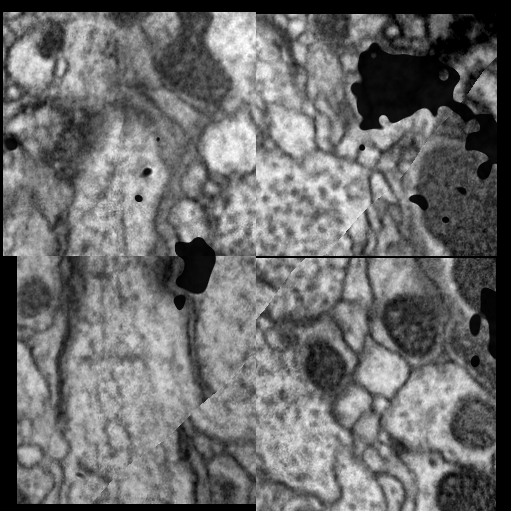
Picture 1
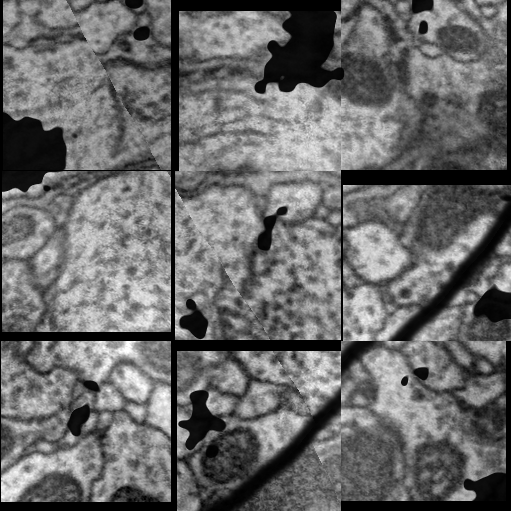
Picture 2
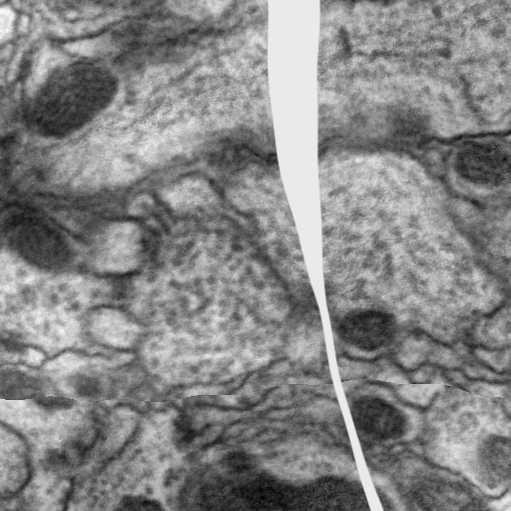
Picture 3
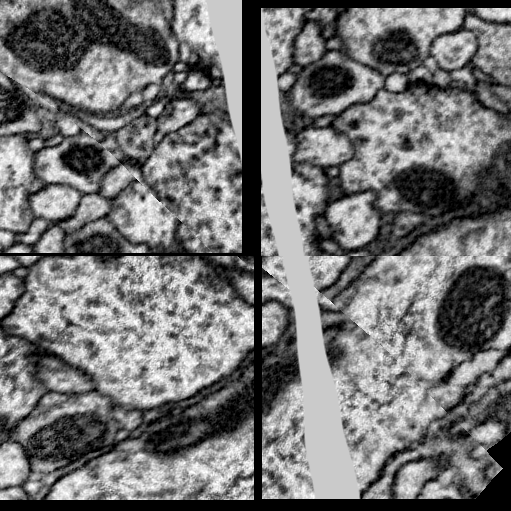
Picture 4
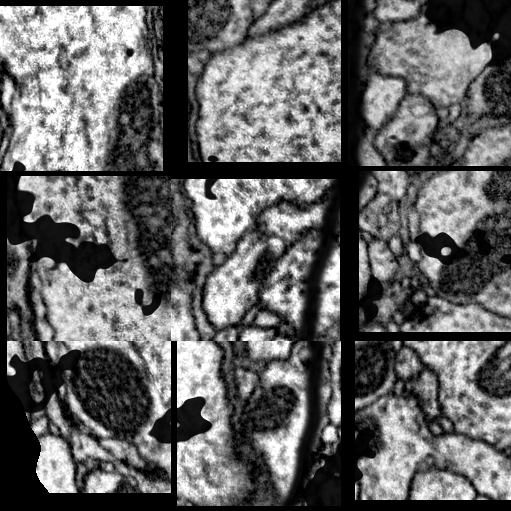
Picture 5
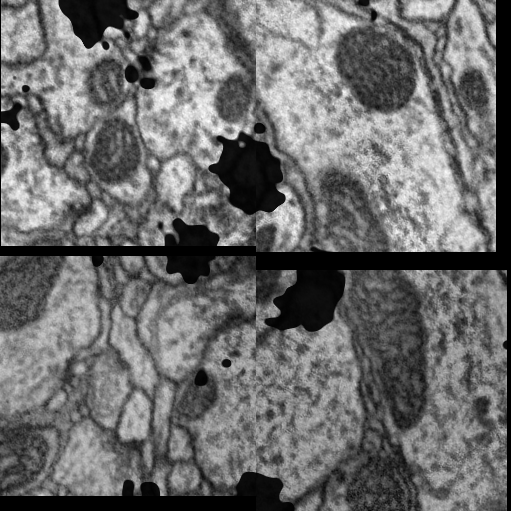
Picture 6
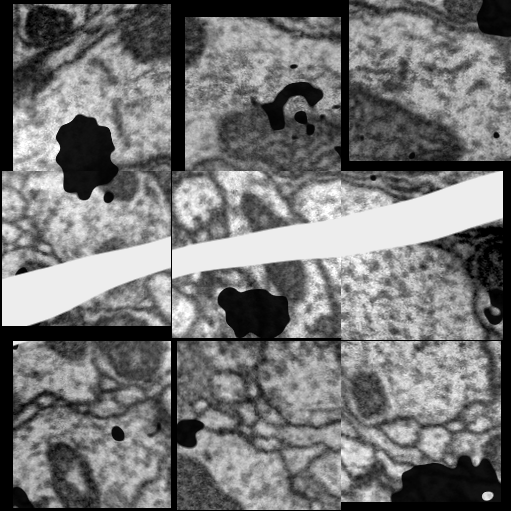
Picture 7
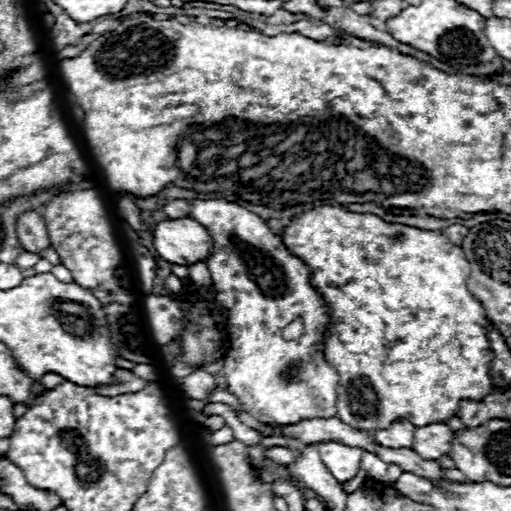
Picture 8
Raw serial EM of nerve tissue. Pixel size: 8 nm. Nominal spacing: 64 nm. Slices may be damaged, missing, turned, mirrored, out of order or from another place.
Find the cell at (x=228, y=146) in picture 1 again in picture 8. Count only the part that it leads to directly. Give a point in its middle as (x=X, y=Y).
(x=182, y=242)

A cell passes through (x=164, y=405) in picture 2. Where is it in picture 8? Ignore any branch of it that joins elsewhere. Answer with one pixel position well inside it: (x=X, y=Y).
(x=344, y=461)

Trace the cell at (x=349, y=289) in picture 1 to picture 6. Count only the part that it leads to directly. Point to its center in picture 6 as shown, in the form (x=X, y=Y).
(x=144, y=376)

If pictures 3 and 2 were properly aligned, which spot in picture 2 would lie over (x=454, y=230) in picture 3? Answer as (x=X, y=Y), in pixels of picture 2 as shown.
(x=56, y=280)

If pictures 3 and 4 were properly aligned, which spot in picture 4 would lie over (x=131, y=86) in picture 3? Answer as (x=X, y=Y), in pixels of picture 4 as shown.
(x=425, y=343)

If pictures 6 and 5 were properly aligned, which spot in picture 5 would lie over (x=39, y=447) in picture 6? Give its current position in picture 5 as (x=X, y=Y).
(x=497, y=86)

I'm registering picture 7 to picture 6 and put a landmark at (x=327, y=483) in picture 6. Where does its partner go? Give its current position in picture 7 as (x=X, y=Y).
(x=479, y=313)

